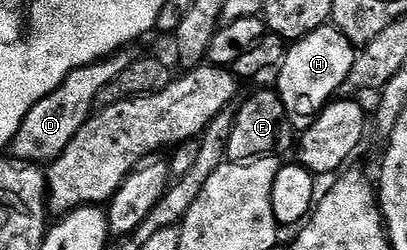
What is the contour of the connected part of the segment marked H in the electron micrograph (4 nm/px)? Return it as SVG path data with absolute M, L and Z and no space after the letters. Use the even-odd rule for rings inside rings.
M333 26L318 28L302 40L293 41L277 69L276 91L291 117L309 121L342 92L342 84L354 65L355 45Z

